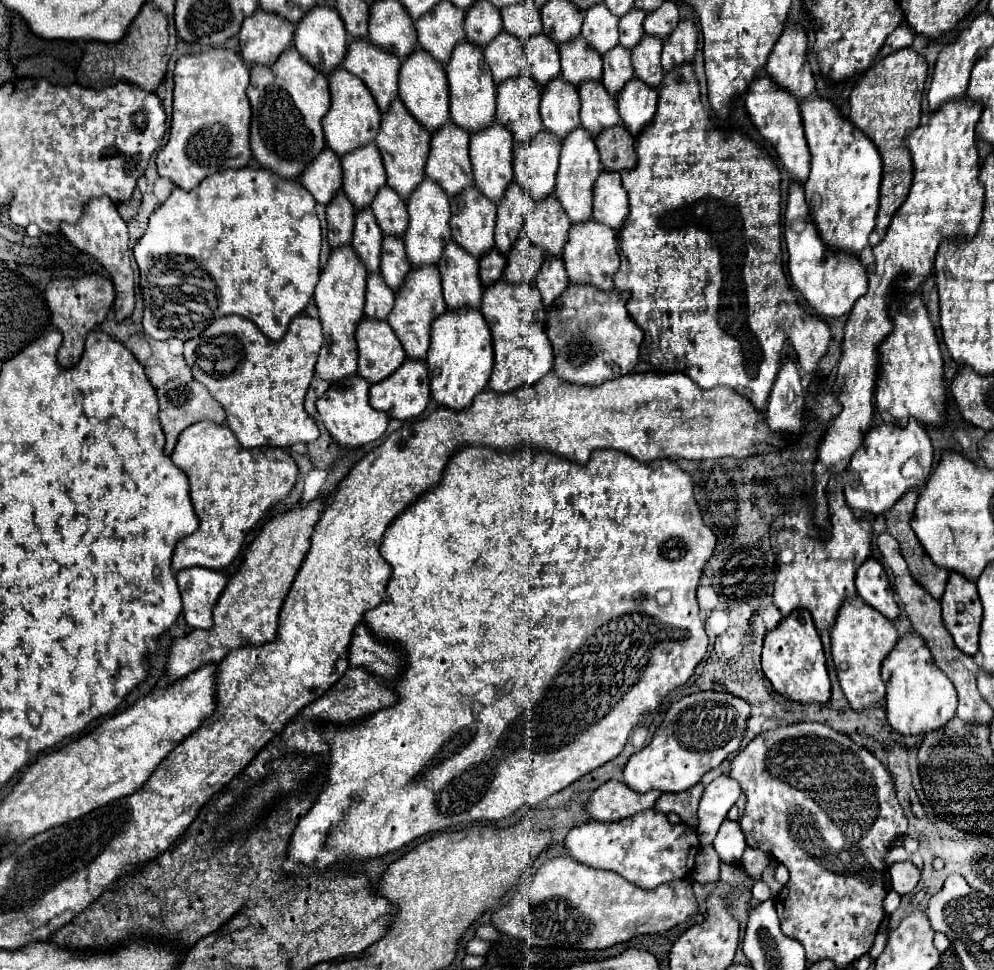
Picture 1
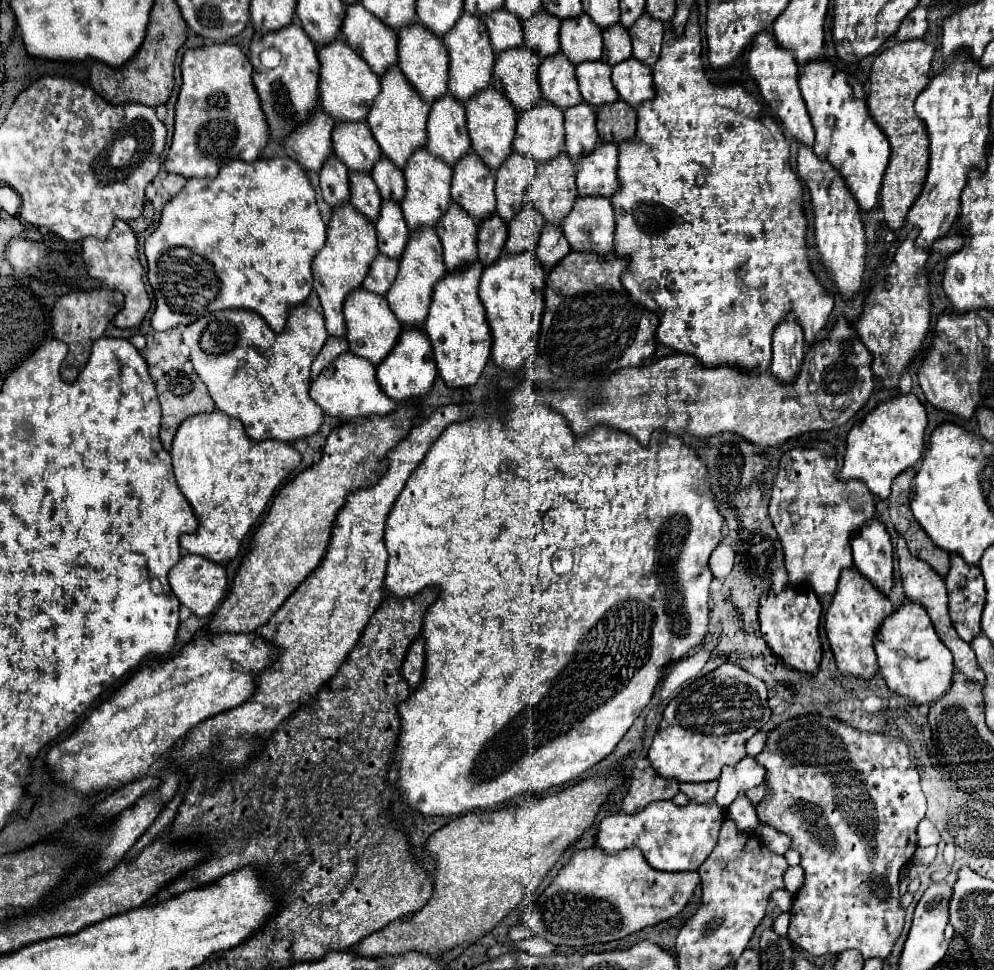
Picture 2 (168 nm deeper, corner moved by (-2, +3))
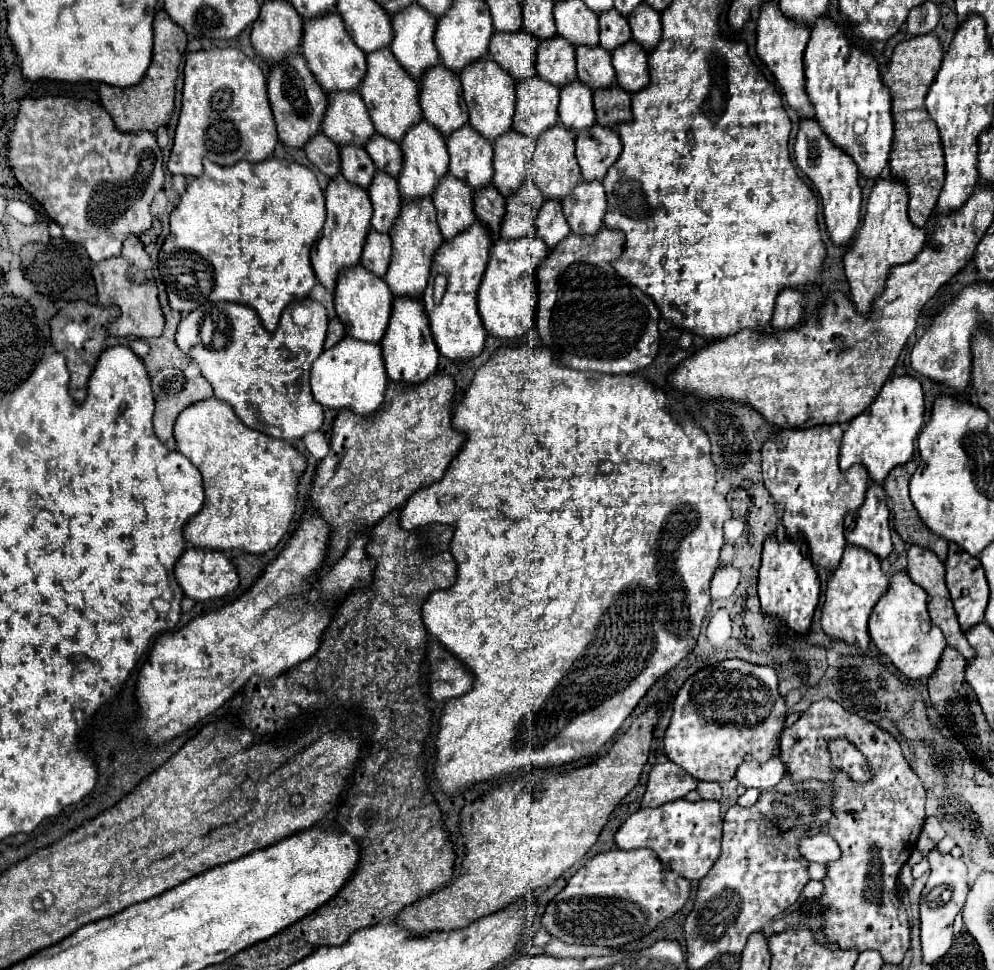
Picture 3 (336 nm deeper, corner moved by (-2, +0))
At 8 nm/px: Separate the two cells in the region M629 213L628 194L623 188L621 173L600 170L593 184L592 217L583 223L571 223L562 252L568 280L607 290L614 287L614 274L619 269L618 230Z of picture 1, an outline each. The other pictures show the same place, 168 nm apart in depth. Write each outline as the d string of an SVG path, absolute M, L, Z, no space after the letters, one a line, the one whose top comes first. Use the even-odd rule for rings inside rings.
M600 170L593 184L592 218L620 230L629 213L628 194L623 188L621 173Z
M590 217L583 223L571 223L562 252L568 280L607 290L614 287L614 274L619 269L618 231Z

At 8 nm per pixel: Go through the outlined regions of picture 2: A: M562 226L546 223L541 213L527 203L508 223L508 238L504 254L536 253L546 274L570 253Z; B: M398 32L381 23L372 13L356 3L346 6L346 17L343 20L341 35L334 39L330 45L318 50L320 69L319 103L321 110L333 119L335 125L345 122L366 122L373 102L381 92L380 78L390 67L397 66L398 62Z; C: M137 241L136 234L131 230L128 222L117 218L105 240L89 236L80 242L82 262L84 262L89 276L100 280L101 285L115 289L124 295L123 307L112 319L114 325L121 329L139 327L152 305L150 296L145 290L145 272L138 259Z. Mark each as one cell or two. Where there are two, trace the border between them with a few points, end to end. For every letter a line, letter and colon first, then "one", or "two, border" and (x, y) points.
A: two, border (546, 223), (540, 231), (540, 237), (534, 252)
B: two, border (342, 35), (344, 41), (379, 78)
C: one

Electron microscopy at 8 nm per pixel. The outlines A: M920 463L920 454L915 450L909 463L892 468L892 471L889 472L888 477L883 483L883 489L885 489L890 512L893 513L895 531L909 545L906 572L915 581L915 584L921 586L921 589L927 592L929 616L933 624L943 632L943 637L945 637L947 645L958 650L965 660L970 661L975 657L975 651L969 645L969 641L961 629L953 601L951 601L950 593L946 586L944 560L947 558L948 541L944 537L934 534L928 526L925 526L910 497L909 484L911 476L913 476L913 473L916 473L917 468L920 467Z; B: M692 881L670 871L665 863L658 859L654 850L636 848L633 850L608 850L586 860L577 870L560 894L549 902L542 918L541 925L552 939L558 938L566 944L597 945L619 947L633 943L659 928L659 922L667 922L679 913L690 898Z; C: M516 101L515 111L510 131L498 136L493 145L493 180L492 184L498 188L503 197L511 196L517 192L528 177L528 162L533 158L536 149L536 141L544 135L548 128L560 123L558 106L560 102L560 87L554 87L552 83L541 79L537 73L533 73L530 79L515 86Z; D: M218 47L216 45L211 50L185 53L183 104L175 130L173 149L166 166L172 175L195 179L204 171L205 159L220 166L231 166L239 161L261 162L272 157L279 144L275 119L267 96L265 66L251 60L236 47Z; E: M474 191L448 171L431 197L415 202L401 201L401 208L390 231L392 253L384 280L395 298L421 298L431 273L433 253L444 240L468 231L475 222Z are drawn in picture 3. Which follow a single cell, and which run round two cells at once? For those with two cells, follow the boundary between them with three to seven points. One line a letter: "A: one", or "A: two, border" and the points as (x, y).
A: two, border (909, 546), (916, 544), (927, 547), (943, 561)
B: one
C: two, border (512, 126), (520, 133), (536, 140)
D: one
E: two, border (429, 197), (435, 209), (438, 228), (444, 238)

